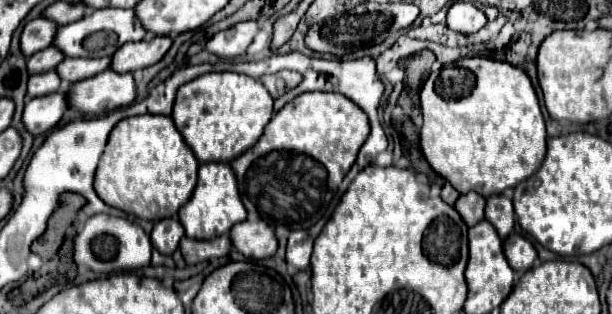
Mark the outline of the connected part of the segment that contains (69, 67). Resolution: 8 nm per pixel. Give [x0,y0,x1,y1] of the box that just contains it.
[55,57,111,83]

